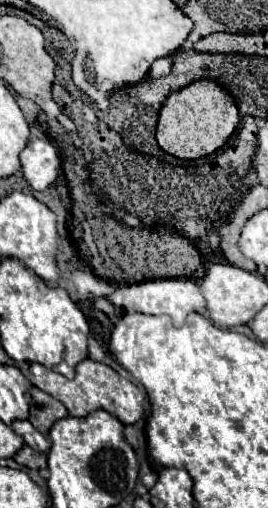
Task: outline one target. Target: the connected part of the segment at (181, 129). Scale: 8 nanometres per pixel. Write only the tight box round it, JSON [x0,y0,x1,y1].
[157,79,239,159]

